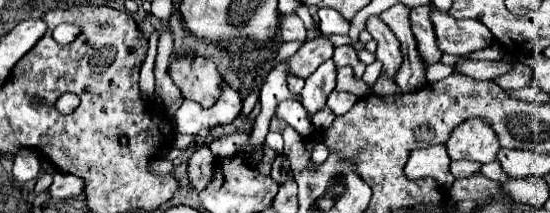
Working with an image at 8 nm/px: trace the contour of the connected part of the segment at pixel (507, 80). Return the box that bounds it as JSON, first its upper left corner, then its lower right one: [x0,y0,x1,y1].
[494,62,534,90]

